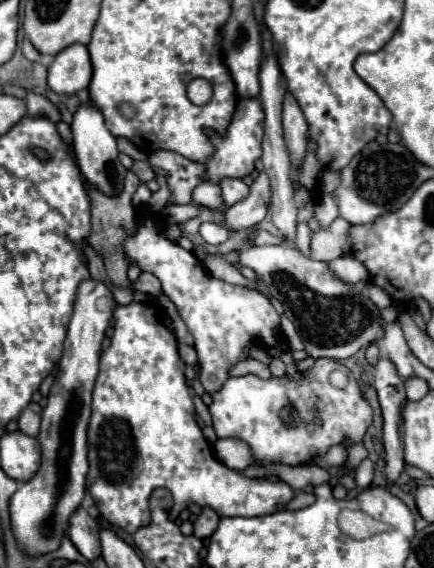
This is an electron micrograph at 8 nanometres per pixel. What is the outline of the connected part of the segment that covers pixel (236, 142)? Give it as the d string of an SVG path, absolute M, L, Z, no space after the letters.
M240 99L224 135L220 135L216 131L204 131L214 145L214 153L206 161L206 171L204 171L202 179L210 181L210 183L220 183L226 177L244 179L246 175L250 175L254 171L254 163L262 155L262 147L260 147L262 135L264 135L262 123L264 123L264 111L262 111L260 101L258 99Z

